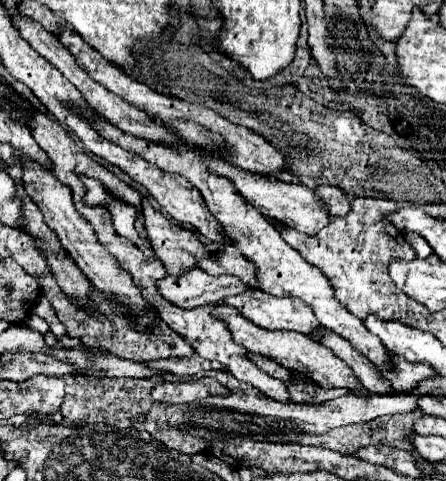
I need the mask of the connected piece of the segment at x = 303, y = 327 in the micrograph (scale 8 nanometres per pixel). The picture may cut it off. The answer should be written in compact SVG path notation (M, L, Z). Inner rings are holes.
M247 290L223 302L233 304L245 318L267 330L289 330L313 336L321 328L313 310L297 298L277 298L261 290Z

